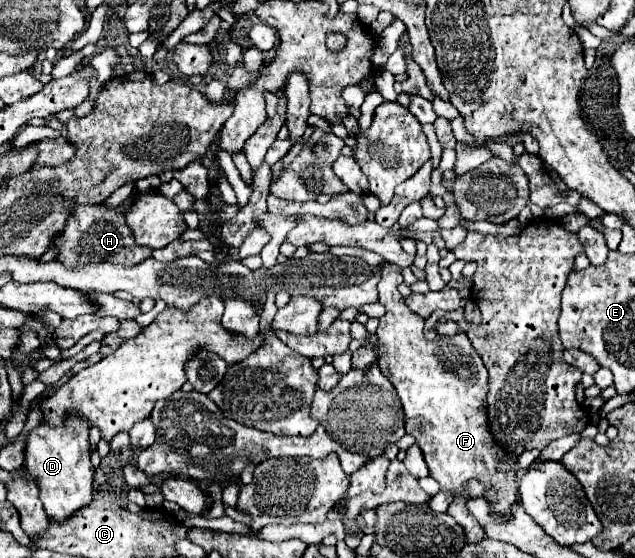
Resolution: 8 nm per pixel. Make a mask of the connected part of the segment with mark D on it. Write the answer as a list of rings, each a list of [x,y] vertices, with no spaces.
[[[68,418],[64,426],[38,424],[26,436],[24,468],[38,484],[40,500],[44,504],[46,514],[56,522],[70,518],[76,510],[92,502],[94,468],[90,464],[88,434],[90,426],[86,422],[80,422],[80,418]]]

